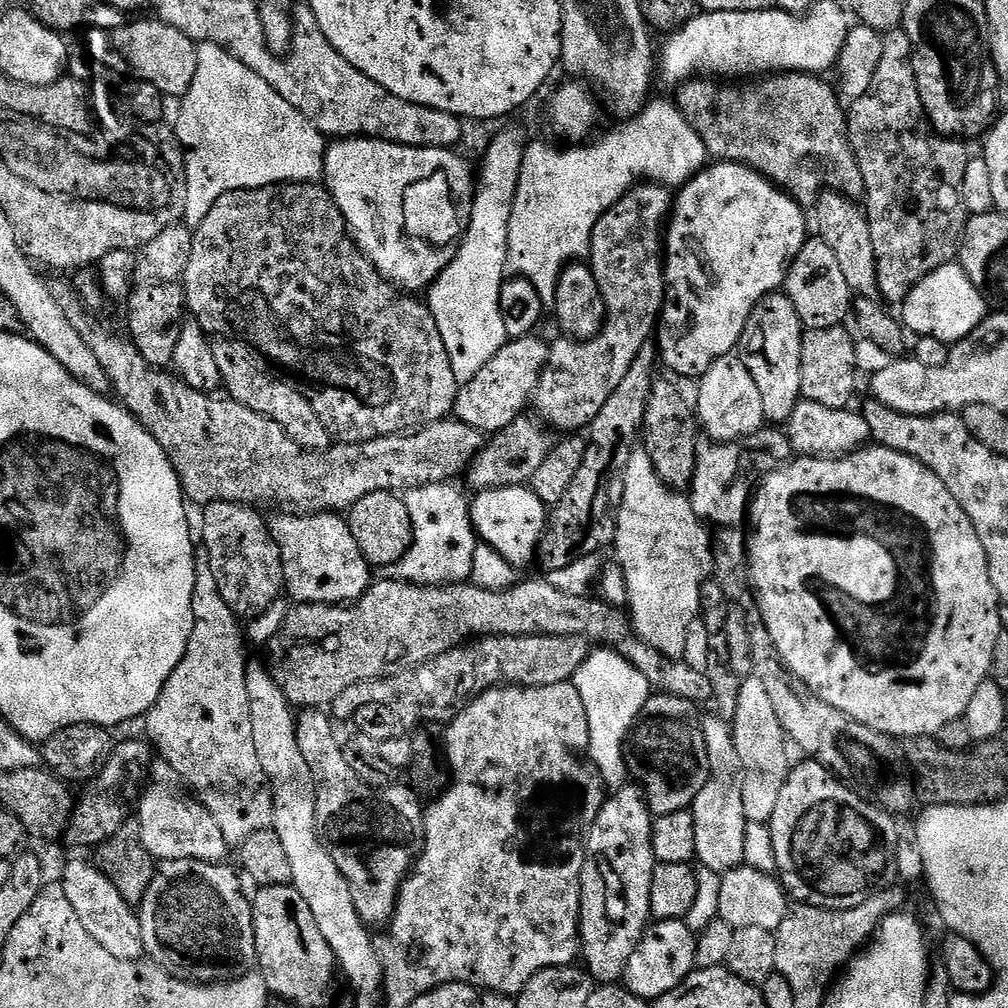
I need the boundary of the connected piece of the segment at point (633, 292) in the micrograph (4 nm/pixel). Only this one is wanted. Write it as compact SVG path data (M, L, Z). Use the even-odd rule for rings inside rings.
M641 182L628 189L594 226L590 242L590 267L598 282L600 296L606 302L606 318L602 330L592 340L574 340L559 338L551 341L548 364L540 375L534 397L535 415L545 425L553 429L565 428L568 434L587 429L592 420L606 406L610 394L618 390L626 370L638 358L638 350L653 339L658 328L660 311L664 309L664 242L666 239L666 221L669 219L674 203L674 196L665 185L655 182Z

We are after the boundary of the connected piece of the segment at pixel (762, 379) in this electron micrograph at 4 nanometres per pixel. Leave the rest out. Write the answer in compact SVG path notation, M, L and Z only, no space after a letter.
M780 290L760 299L746 322L738 355L758 386L764 419L769 425L787 425L794 406L798 406L802 399L802 342L805 331L798 318L798 310L794 310L794 302L790 302L790 298Z

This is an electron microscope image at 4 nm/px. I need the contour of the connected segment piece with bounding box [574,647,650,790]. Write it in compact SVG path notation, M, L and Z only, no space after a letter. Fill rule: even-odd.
M605 647L589 651L586 662L582 662L582 666L576 672L574 683L578 694L582 694L582 706L586 706L586 718L590 726L590 746L588 747L590 759L595 768L600 771L600 776L609 789L622 788L630 780L628 763L624 760L626 741L629 732L640 720L640 711L642 706L646 706L650 695L650 686L646 682L645 676L636 670L626 658L612 651L611 648Z

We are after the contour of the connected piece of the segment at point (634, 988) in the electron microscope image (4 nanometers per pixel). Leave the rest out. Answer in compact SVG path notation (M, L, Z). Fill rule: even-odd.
M657 920L645 931L638 942L634 954L622 977L624 987L630 989L638 998L655 1002L670 990L683 984L696 968L697 937L688 928L684 920Z

